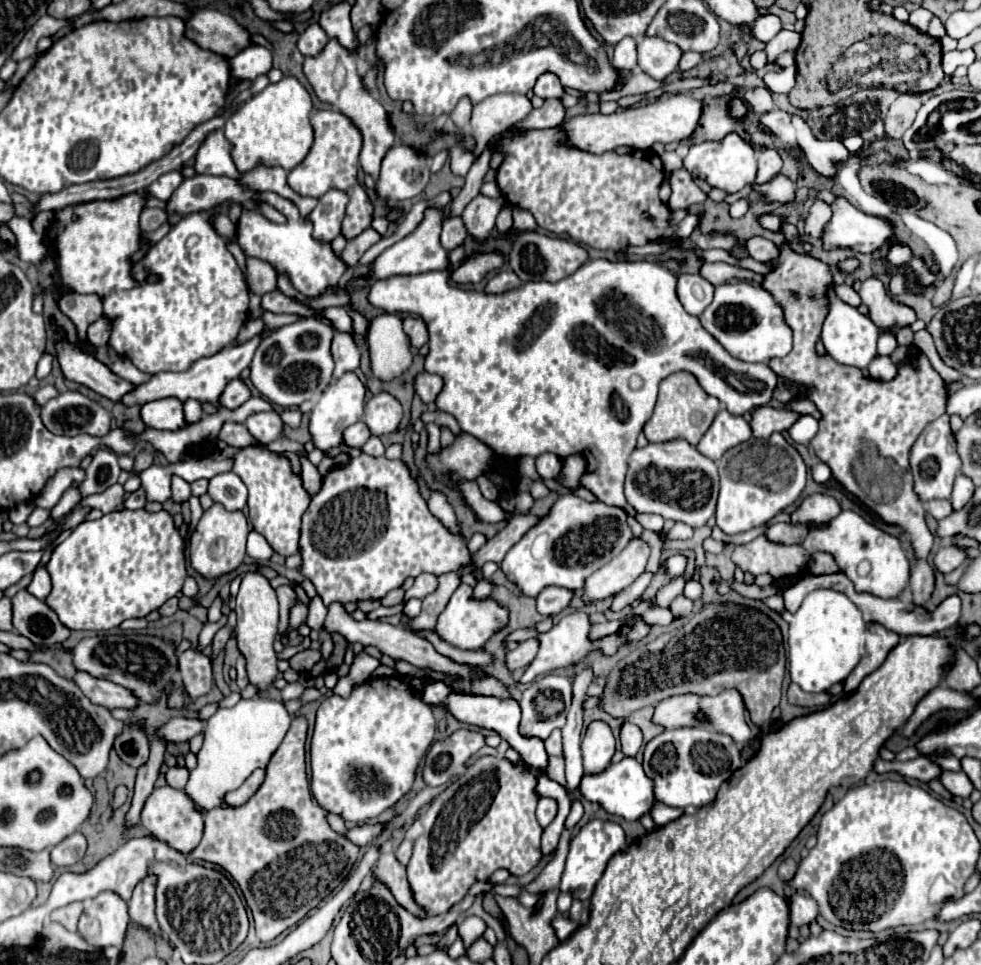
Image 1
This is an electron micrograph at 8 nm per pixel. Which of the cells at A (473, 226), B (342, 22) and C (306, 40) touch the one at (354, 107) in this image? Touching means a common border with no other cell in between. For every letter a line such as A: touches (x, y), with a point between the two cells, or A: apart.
A: apart
B: touches (340, 43)
C: touches (320, 51)

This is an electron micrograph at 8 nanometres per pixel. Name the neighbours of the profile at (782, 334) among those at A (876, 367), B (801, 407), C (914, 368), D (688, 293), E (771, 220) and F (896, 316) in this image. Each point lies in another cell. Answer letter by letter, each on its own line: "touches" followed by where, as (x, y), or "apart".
A: apart
B: apart
C: touches (784, 322)
D: touches (710, 303)
E: apart
F: apart

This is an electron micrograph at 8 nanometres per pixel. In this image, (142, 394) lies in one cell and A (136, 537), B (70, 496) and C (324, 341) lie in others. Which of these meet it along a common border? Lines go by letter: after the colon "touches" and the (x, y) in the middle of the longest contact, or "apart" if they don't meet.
A: apart
B: apart
C: touches (254, 352)

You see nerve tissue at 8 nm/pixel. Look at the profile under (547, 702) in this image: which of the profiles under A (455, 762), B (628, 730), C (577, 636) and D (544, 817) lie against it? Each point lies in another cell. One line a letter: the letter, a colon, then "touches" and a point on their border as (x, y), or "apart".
A: apart
B: apart
C: touches (543, 675)
D: apart

